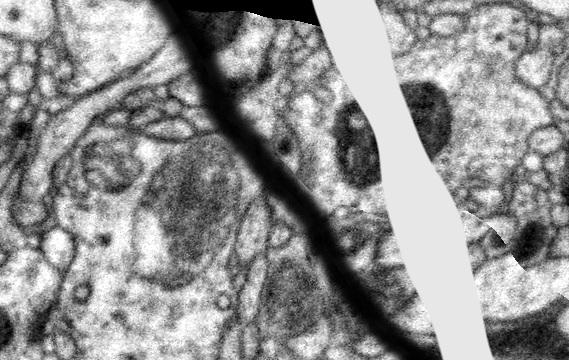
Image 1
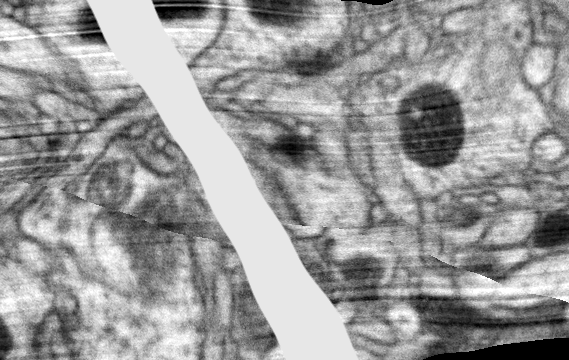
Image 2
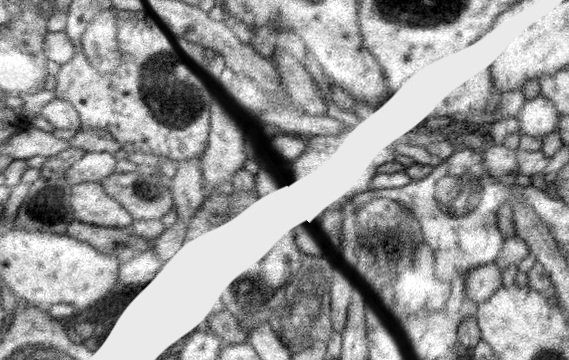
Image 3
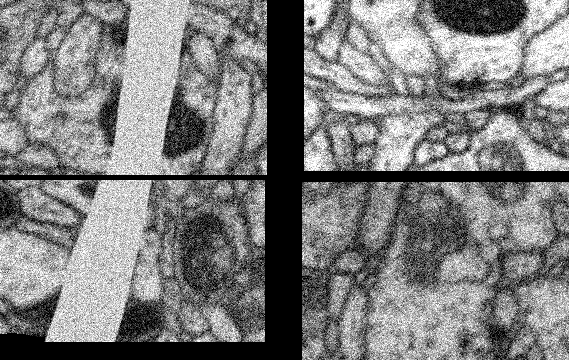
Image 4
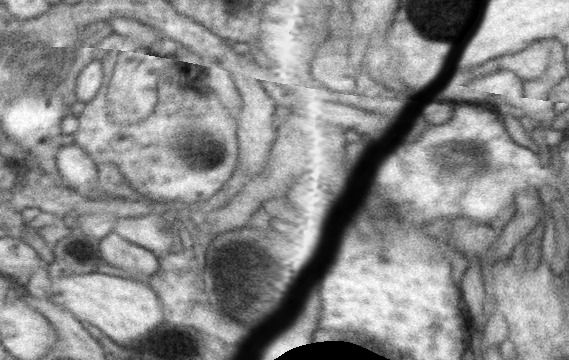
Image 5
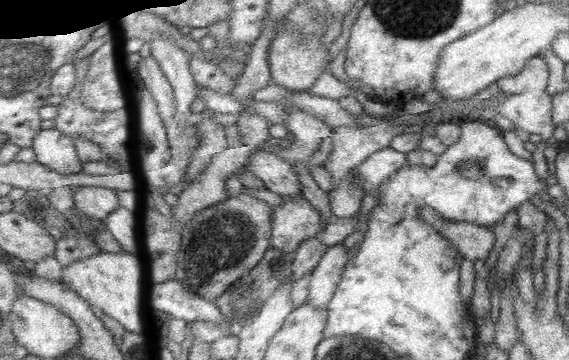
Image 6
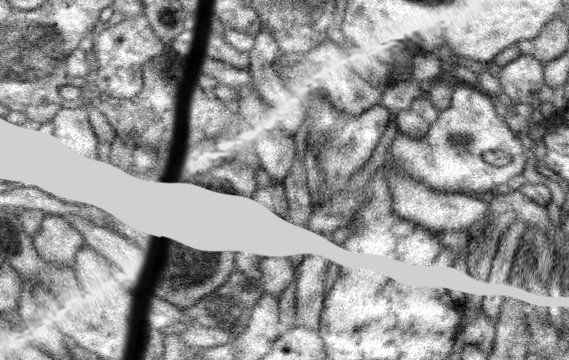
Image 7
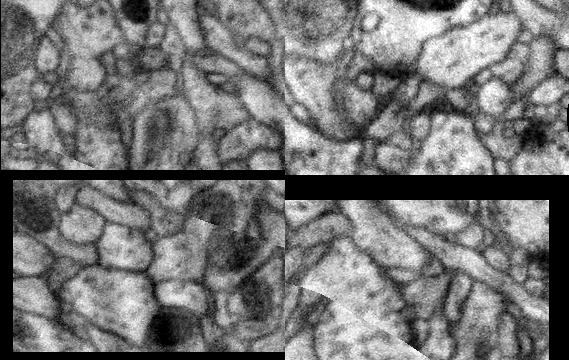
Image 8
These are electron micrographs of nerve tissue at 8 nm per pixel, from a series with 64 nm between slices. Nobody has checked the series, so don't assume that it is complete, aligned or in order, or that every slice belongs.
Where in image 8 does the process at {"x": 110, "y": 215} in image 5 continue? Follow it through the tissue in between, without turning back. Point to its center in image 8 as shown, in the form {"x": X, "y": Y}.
{"x": 82, "y": 225}

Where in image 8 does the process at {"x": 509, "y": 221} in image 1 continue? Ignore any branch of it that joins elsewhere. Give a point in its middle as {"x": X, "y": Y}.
{"x": 119, "y": 247}

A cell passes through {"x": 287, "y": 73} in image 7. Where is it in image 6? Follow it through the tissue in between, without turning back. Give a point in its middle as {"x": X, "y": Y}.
{"x": 354, "y": 138}

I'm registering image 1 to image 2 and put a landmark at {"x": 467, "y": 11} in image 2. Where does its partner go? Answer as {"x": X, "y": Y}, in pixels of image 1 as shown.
{"x": 458, "y": 17}

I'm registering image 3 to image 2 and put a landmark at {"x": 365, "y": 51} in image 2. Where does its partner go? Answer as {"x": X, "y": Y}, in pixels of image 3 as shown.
{"x": 211, "y": 19}

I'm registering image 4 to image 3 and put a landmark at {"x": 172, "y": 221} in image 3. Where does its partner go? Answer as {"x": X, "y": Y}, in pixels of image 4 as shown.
{"x": 163, "y": 235}

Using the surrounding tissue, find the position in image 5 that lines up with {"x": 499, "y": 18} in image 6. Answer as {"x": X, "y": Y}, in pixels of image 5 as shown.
{"x": 496, "y": 1}

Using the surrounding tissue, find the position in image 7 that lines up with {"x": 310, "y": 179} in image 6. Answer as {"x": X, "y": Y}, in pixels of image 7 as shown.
{"x": 299, "y": 150}

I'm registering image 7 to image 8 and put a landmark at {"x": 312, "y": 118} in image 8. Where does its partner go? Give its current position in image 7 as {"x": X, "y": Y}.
{"x": 326, "y": 88}

